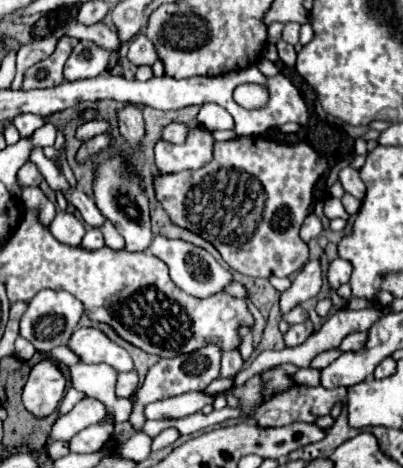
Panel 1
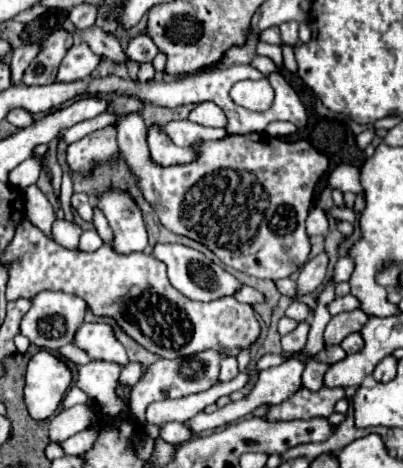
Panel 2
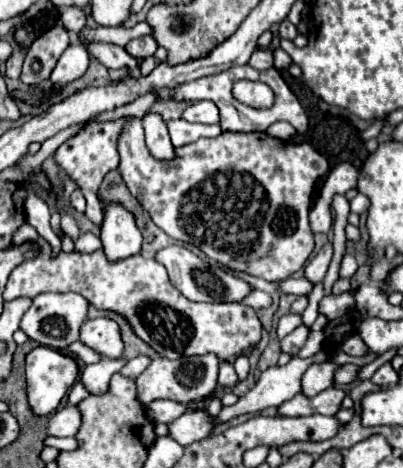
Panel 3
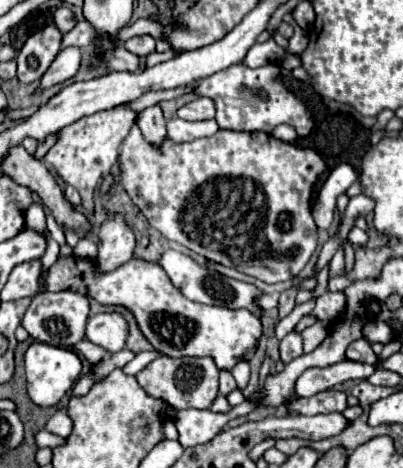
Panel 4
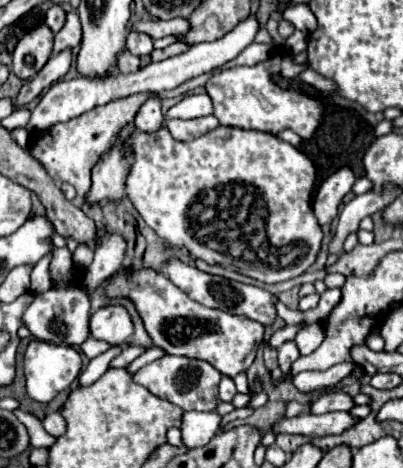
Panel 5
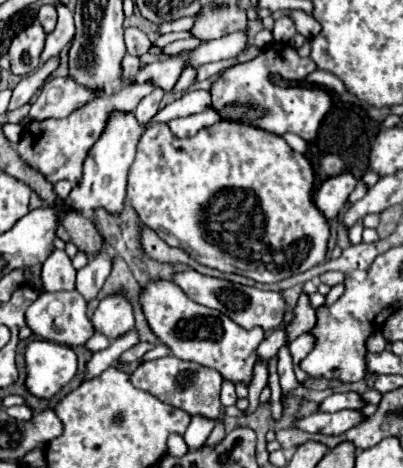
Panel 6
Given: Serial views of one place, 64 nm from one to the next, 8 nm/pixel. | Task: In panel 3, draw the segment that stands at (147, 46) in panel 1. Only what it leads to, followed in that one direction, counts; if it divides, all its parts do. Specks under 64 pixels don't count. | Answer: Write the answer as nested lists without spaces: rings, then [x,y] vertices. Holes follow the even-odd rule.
[[[142,36],[142,38],[136,38],[136,40],[130,40],[126,44],[126,52],[130,56],[134,56],[136,60],[144,60],[148,56],[154,56],[154,52],[158,50],[158,44],[152,36]]]

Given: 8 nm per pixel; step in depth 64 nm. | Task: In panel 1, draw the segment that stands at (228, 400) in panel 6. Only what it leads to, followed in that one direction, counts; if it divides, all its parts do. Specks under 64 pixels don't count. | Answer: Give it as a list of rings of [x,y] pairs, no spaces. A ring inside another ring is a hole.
[[[226,350],[222,354],[222,376],[226,378],[226,376],[238,374],[240,368],[242,368],[242,364],[244,364],[244,360],[242,360],[242,356],[240,356],[238,350]]]

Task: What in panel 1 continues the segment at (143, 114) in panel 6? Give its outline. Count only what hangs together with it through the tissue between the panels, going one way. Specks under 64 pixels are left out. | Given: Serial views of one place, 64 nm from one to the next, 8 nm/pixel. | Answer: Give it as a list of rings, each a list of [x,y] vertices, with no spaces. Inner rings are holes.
[[[192,126],[184,144],[172,146],[166,142],[156,144],[156,166],[162,174],[174,174],[182,170],[198,170],[210,164],[214,158],[214,138],[204,126]]]

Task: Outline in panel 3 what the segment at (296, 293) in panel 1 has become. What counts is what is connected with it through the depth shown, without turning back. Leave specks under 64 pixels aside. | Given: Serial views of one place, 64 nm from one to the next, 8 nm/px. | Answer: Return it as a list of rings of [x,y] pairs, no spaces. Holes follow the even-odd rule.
[[[326,244],[326,246],[308,262],[308,266],[304,268],[304,278],[310,280],[312,284],[322,282],[326,270],[328,270],[328,266],[330,266],[330,260],[332,260],[332,246]]]

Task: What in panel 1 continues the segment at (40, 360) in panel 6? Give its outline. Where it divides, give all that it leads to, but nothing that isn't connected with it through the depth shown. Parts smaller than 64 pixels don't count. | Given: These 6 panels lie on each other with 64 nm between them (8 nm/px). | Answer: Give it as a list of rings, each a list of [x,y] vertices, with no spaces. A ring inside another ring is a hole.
[[[44,358],[38,366],[32,368],[22,400],[36,418],[44,418],[58,408],[60,400],[64,398],[64,390],[66,378],[50,360]]]

